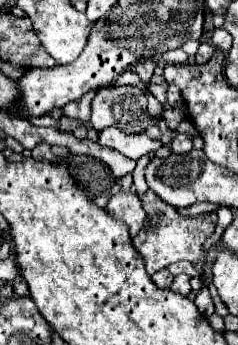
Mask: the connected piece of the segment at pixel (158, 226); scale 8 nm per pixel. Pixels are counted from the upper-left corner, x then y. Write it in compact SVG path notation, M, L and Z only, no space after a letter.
M146 191L140 197L140 201L142 201L142 207L146 209L146 213L150 217L150 229L148 231L140 231L136 237L132 237L132 243L138 249L138 253L144 257L148 275L154 275L156 271L168 267L174 261L186 259L186 261L194 263L203 283L203 288L197 292L194 303L198 307L198 311L204 313L204 317L210 317L214 313L214 303L207 287L208 280L204 276L206 263L206 259L204 259L204 241L214 233L216 213L202 213L202 215L196 215L196 217L182 217L180 213L176 213L174 207L166 205L152 191Z

